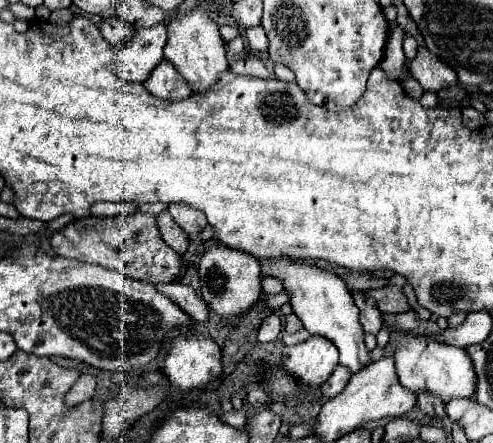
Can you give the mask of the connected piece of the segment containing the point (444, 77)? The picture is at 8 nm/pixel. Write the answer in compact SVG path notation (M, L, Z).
M419 46L417 58L411 62L411 76L423 86L425 92L439 92L457 84L455 72L425 46Z

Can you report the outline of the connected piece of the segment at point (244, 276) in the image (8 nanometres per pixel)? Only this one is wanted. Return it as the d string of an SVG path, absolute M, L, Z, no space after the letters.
M213 246L207 250L199 262L199 278L201 278L201 296L209 304L209 308L223 316L235 318L247 312L261 296L261 266L259 260L247 252L231 250L227 246Z

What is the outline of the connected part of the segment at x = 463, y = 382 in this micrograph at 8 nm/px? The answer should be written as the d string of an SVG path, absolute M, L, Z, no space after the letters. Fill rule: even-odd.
M391 328L391 338L395 342L395 348L391 354L395 356L397 374L403 388L415 394L429 392L433 396L439 396L445 404L453 398L471 398L475 394L477 374L473 370L473 362L465 348L431 342L419 336L399 332L397 328Z

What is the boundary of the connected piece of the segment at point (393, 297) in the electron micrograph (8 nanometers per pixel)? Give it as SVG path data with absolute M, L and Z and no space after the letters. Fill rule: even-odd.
M387 286L387 288L375 288L375 290L365 290L365 296L371 296L377 302L377 308L385 312L407 312L409 304L399 286Z

